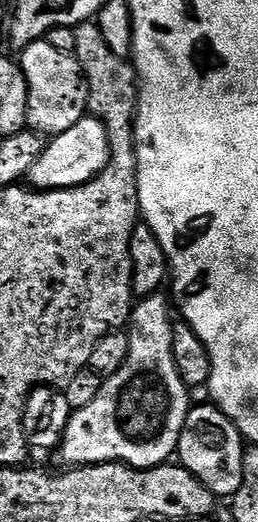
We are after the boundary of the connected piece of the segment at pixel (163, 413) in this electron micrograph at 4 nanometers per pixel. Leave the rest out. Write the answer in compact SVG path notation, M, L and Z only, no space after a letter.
M165 295L143 297L134 304L127 325L129 354L123 367L115 375L104 378L99 395L95 395L95 403L87 403L87 407L75 409L69 418L65 438L59 446L59 454L66 461L66 466L106 465L108 461L116 461L130 465L132 469L153 469L157 465L166 464L176 454L191 402L190 388L183 383L179 367L175 367L175 355L171 355L175 318L169 314L169 305L171 309L170 298Z

